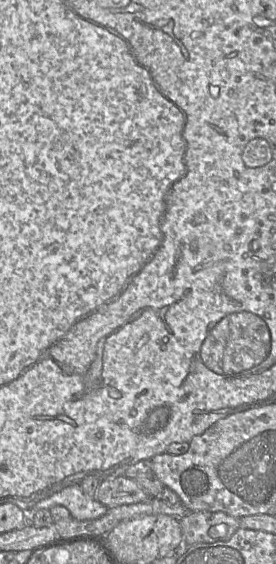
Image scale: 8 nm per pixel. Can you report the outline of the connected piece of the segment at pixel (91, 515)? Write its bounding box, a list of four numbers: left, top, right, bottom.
[23,484,108,526]

